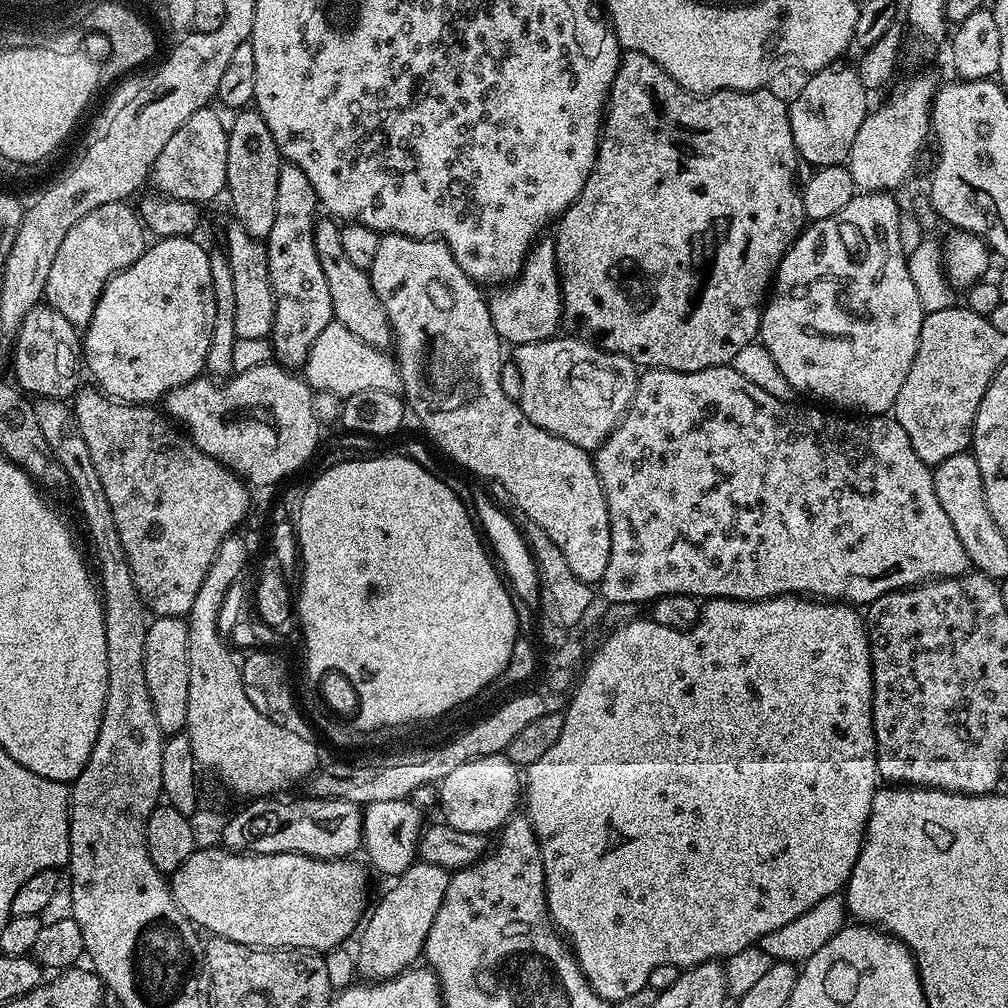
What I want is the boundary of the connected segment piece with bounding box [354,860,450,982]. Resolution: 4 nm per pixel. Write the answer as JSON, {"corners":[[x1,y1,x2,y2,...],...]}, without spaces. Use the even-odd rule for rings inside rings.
{"corners":[[418,860,391,883,392,888,385,892,376,906,373,905,360,932,362,936,354,959,355,969,363,979,370,982,386,980,417,963,445,897,449,878,450,874,444,868]]}

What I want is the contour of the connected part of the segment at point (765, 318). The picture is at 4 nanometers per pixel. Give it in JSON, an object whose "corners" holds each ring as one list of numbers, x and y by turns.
{"corners":[[860,192,838,214,811,221,780,259,774,291,760,314,758,340,770,350,770,358,790,382,793,393,817,396,825,405,852,414,883,416,895,409,898,390,902,390,918,350,918,334,926,315,910,279,906,244,904,248,900,241,896,198,891,192]]}

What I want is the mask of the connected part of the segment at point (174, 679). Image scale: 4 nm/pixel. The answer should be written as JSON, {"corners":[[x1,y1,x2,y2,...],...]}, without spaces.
{"corners":[[156,616,148,625,146,634,146,690,150,690,150,702,158,718,158,726,165,734,180,734,188,722,188,703,190,702,190,662,188,661,188,622,183,616]]}

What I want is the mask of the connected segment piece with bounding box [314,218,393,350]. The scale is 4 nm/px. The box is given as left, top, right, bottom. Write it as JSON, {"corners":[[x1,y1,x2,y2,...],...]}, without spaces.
{"corners":[[332,218,317,219,314,226,314,250,318,250,318,263,322,266,322,274,326,274,326,286,330,286,330,302,335,323,346,326,350,334,362,338,362,342,366,342,370,347,387,349,393,343,393,338,386,310,382,310,382,302,378,302,378,294,374,294,371,275,358,270,358,266,353,266,346,259,340,230,341,225]]}

